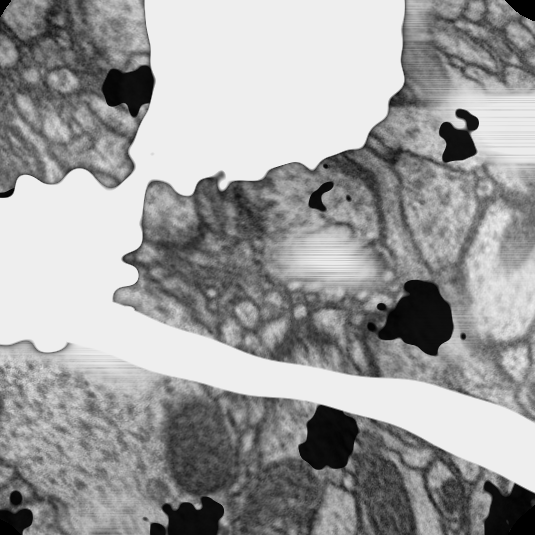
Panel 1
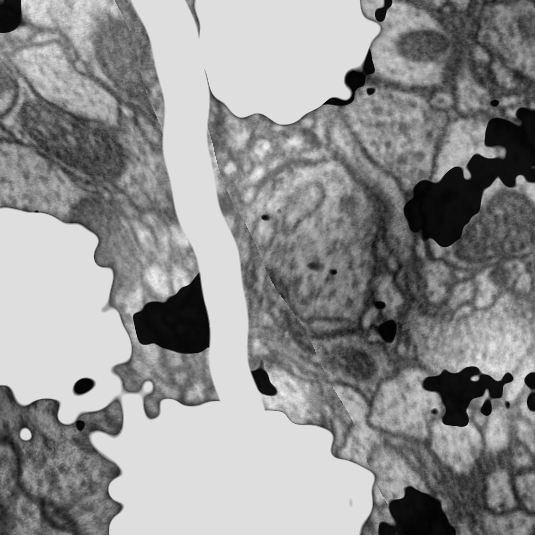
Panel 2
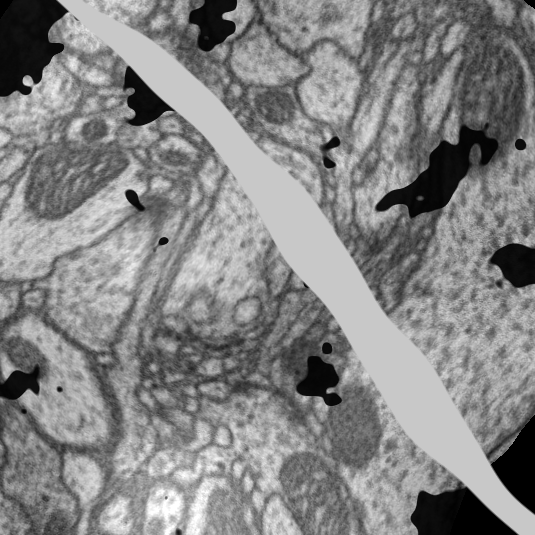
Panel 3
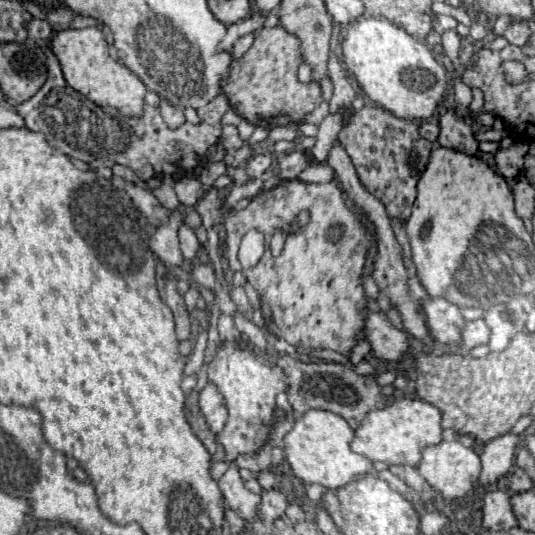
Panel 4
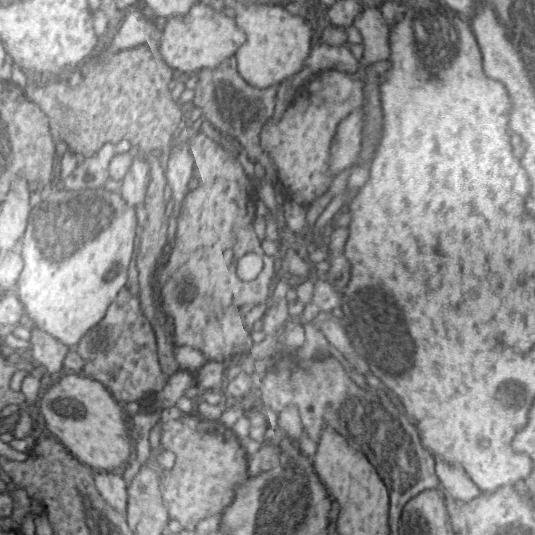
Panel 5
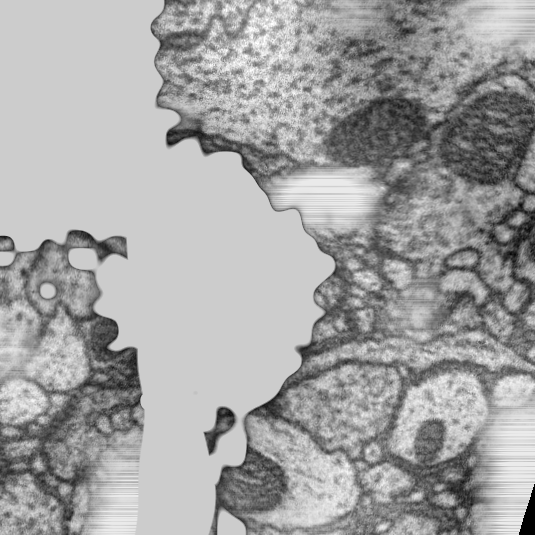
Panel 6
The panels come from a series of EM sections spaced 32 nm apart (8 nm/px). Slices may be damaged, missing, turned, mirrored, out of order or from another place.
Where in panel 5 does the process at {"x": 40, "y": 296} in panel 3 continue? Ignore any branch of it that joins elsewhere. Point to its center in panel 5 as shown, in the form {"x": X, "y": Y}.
{"x": 72, "y": 360}

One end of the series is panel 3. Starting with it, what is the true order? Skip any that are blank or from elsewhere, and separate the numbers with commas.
3, 6, 1, 2, 4, 5

